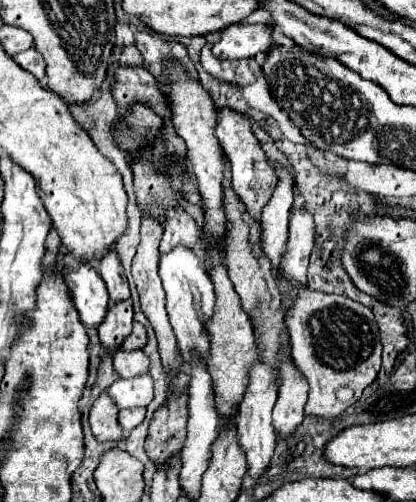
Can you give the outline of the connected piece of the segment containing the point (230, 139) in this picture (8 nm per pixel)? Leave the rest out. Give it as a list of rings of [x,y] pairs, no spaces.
[[[221,109],[217,111],[217,137],[221,139],[223,147],[225,147],[225,155],[231,163],[231,171],[233,171],[233,191],[235,195],[243,201],[247,213],[255,219],[261,217],[263,213],[263,207],[265,203],[273,197],[273,189],[277,187],[277,175],[275,175],[275,169],[273,165],[267,161],[257,137],[253,135],[251,131],[251,125],[249,125],[249,119],[237,111],[231,111],[231,109]]]

